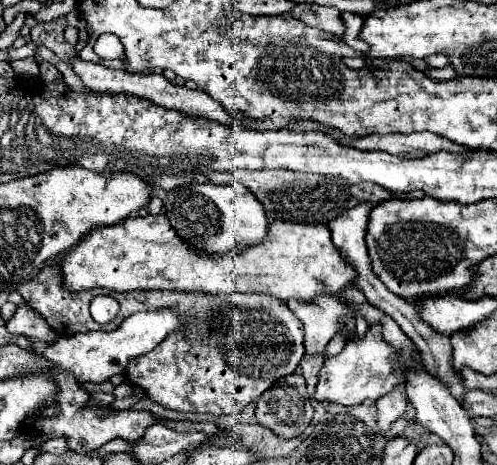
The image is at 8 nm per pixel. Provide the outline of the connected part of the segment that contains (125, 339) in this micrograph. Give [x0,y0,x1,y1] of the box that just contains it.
[44,308,186,384]

